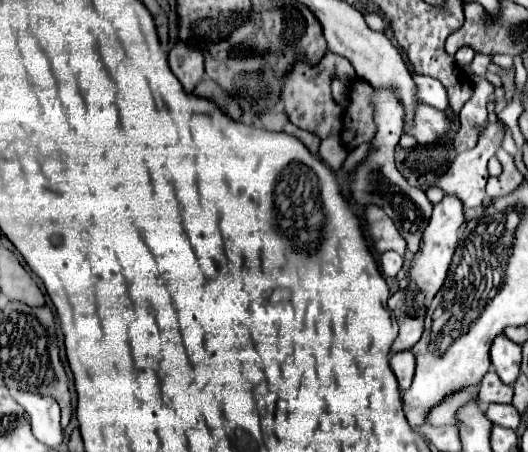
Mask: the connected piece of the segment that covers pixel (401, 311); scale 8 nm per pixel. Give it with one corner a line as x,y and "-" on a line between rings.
400,288
388,300
390,312
396,316
400,332
392,344
392,352
410,350
424,332
424,318
426,318
426,296
420,290

